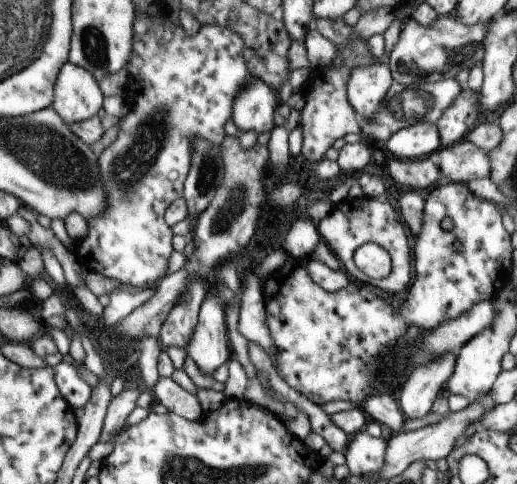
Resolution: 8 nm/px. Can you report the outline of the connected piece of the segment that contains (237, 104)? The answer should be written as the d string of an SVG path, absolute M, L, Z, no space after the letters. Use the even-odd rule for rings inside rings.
M252 77L239 90L231 106L231 119L241 132L254 131L260 134L270 131L272 114L274 114L279 99L276 93L260 79Z

